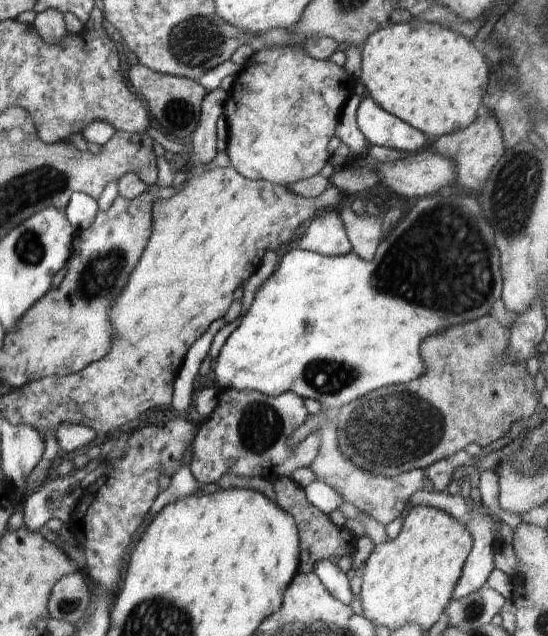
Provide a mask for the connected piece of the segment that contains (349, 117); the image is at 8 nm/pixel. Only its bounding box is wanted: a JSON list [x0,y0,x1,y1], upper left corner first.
[335,93,369,156]

